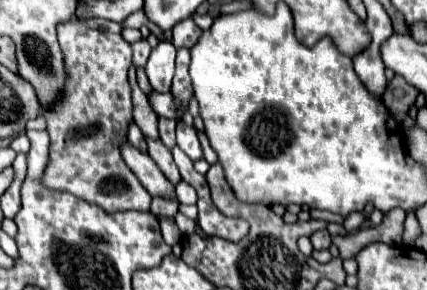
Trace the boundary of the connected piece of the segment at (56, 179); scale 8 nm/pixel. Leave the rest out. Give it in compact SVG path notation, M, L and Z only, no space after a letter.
M72 18L72 22L64 22L58 26L58 40L66 58L68 68L68 84L66 90L44 118L48 122L50 132L50 188L66 190L78 198L84 198L92 204L98 204L106 212L118 210L150 210L152 196L144 190L140 180L128 170L122 162L118 142L126 138L128 124L132 122L132 98L128 84L128 68L132 58L130 44L122 38L122 26L110 20L80 20Z

